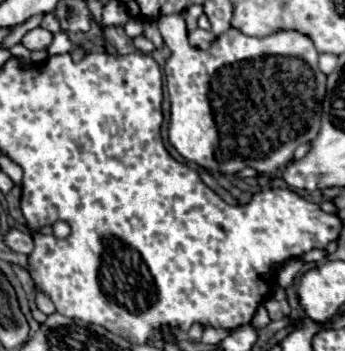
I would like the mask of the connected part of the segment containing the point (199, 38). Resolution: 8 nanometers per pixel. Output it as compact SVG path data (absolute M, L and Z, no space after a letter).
M197 28L188 35L188 40L191 46L204 50L210 47L215 40L215 36L211 31Z

